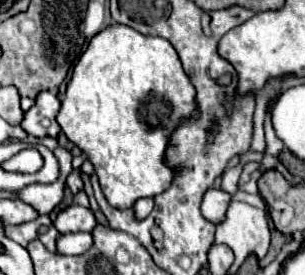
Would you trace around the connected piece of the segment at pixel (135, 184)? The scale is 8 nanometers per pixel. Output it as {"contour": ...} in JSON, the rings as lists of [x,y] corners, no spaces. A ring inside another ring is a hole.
{"contour":[[[109,25],[107,29],[103,29],[101,33],[97,33],[97,35],[91,39],[87,51],[81,55],[79,63],[75,65],[73,75],[71,75],[71,81],[69,81],[67,91],[65,91],[65,97],[63,97],[63,101],[61,101],[61,109],[59,109],[59,115],[57,115],[57,123],[61,125],[61,131],[67,135],[67,139],[69,139],[71,143],[75,143],[75,145],[87,155],[87,159],[93,163],[95,173],[97,173],[99,183],[101,183],[101,189],[103,189],[105,199],[109,201],[109,205],[115,207],[115,209],[131,209],[139,197],[155,197],[155,195],[167,191],[167,189],[171,187],[171,183],[175,181],[175,177],[181,175],[181,167],[169,167],[169,165],[165,163],[165,159],[167,159],[167,147],[169,147],[169,141],[171,141],[171,133],[179,127],[179,123],[181,123],[183,119],[197,119],[197,117],[199,117],[199,107],[197,107],[195,95],[195,87],[193,87],[191,79],[187,77],[187,73],[183,71],[181,61],[179,61],[179,57],[177,57],[177,51],[173,49],[173,45],[171,45],[167,39],[143,35],[143,33],[139,33],[139,31],[135,31],[135,29],[127,27],[127,25]]]}

